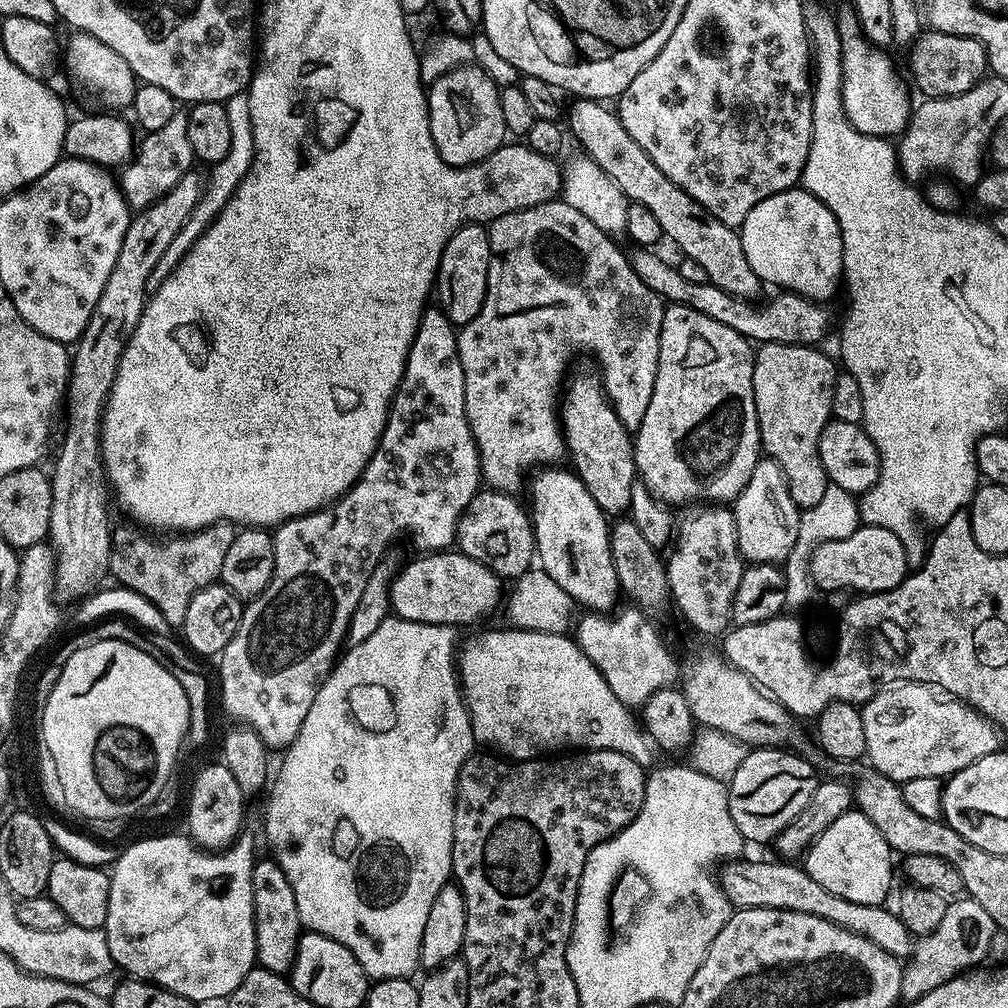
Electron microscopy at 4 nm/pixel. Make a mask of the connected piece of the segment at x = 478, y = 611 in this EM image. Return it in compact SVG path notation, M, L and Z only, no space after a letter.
M432 550L393 575L390 608L401 620L461 626L478 619L499 602L500 583L502 577L491 563L459 550Z

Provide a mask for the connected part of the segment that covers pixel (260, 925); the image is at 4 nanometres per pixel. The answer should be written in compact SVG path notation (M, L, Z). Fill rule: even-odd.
M257 859L252 865L252 893L254 894L254 914L256 915L256 959L265 968L273 970L291 969L296 956L296 946L302 935L302 917L298 914L296 892L290 890L288 876L282 874L282 866L275 859Z

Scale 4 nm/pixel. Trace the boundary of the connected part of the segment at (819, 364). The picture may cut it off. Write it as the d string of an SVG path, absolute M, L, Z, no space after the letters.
M782 341L761 343L755 349L752 379L763 451L780 465L794 502L804 510L818 505L830 483L822 466L820 439L822 430L834 416L832 399L838 367L835 359L832 361L818 349Z

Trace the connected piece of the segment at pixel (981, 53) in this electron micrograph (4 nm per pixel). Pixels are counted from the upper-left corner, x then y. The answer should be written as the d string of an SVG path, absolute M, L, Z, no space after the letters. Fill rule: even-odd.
M928 30L911 45L910 51L912 57L908 60L908 68L912 71L917 90L921 92L919 95L924 98L961 96L979 80L985 79L989 71L988 53L984 45L969 36Z

